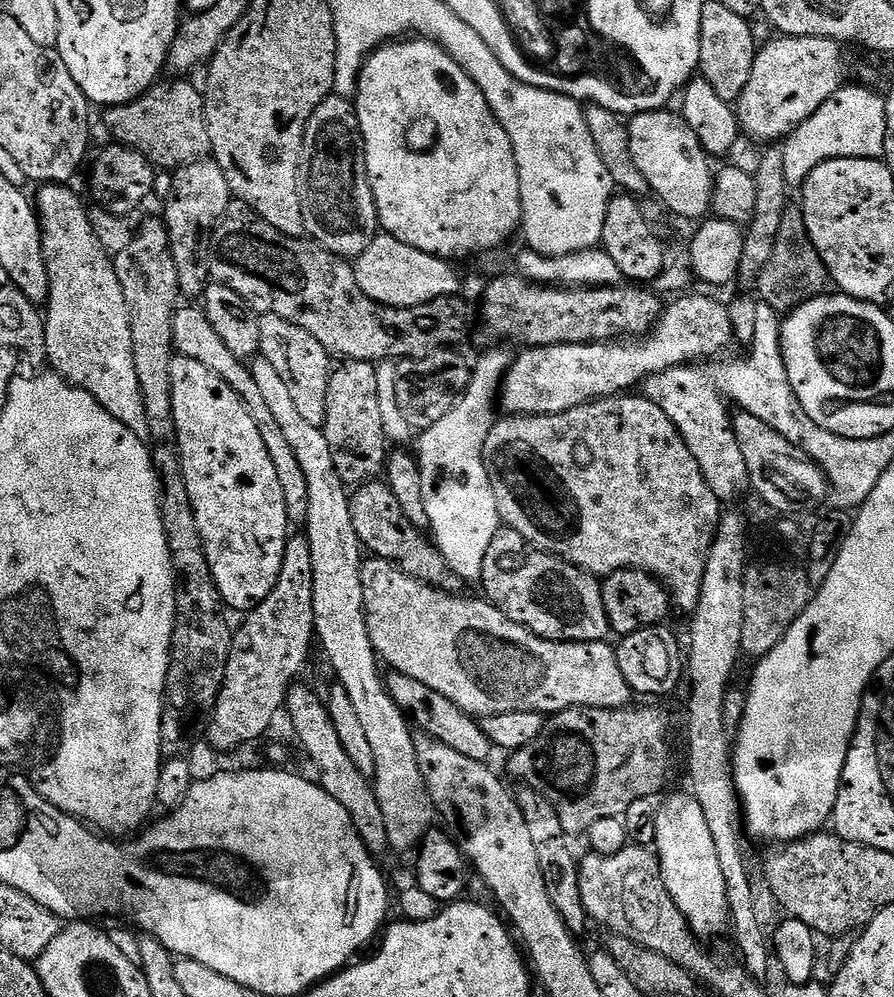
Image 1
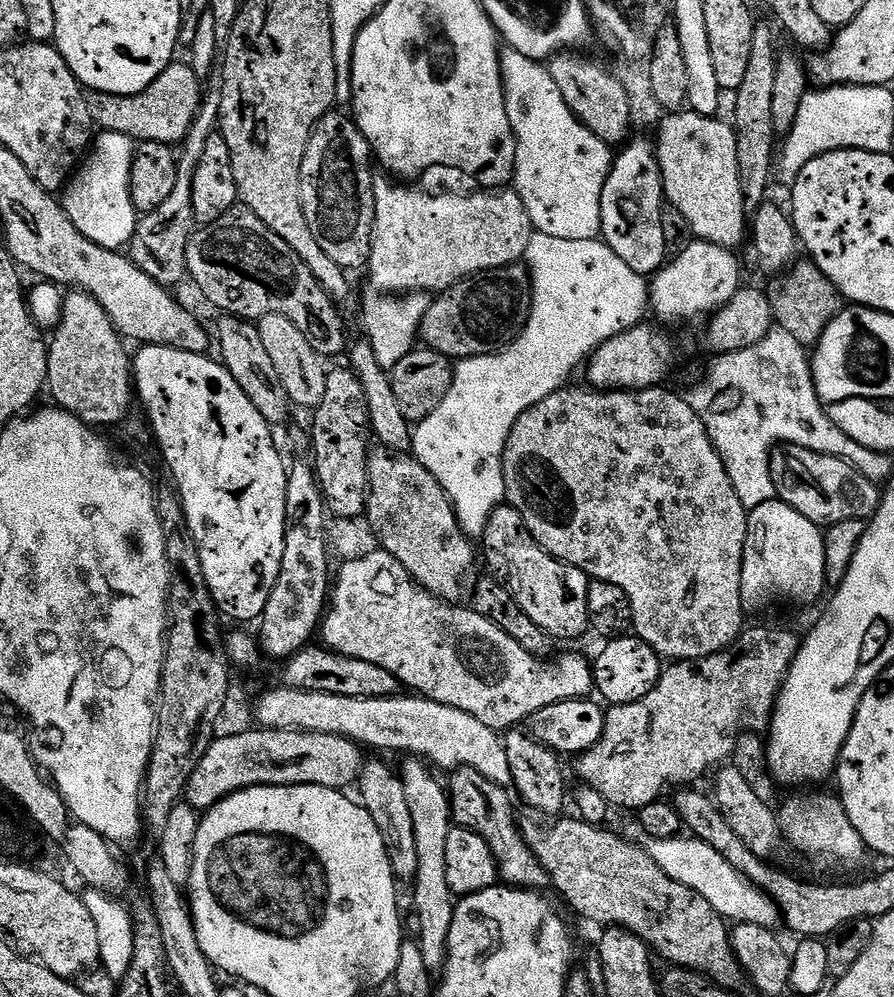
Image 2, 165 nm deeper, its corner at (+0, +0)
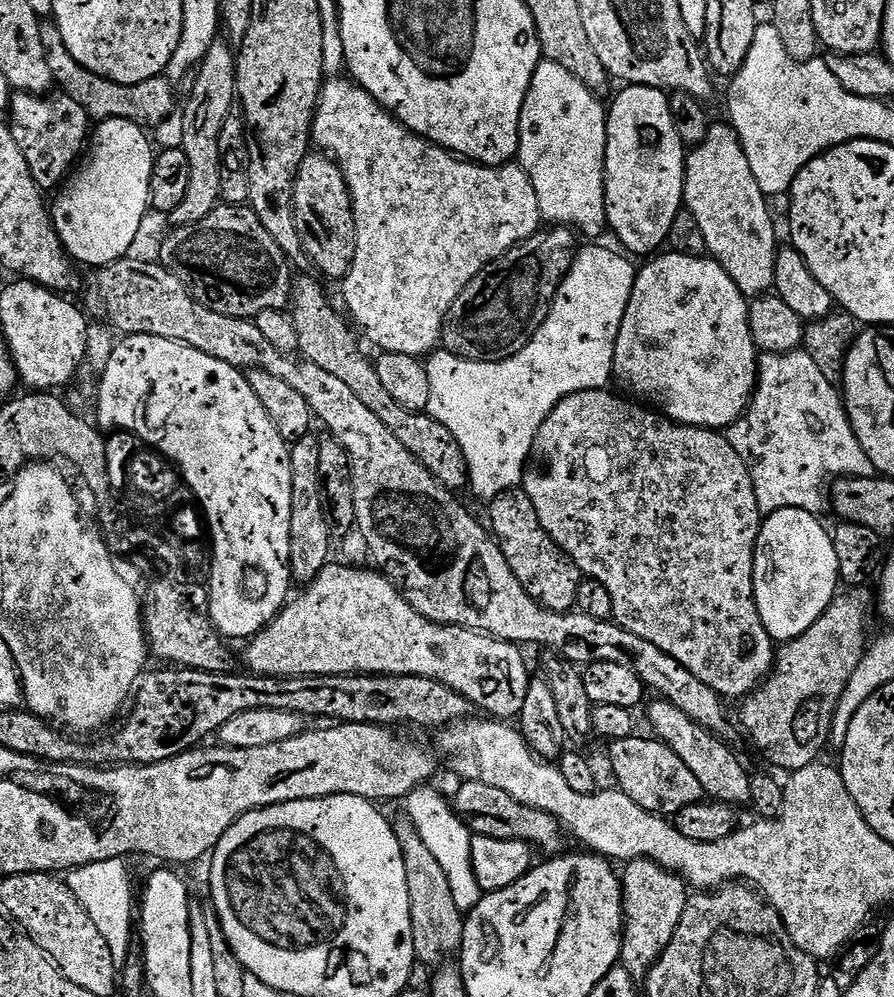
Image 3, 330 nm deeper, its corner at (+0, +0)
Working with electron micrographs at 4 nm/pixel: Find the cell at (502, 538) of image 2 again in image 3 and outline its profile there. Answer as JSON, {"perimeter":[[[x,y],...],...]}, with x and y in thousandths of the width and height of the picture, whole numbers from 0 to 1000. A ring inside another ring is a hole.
{"perimeter":[[[585,488],[557,495],[545,510],[548,533],[559,547],[566,564],[570,564],[575,580],[584,584],[584,592],[588,592],[588,596],[593,596],[593,600],[597,600],[597,604],[611,612],[641,613],[651,581],[649,569],[617,543],[611,532],[606,532],[606,524],[602,524],[602,512],[597,512],[597,504],[593,504]]]}

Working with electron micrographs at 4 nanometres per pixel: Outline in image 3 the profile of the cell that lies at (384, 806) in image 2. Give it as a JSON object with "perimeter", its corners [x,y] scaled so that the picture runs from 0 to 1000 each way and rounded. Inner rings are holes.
{"perimeter":[[[444,821],[441,829],[445,849],[450,849],[450,865],[454,865],[454,893],[459,893],[459,921],[465,962],[471,968],[488,969],[498,961],[509,960],[513,956],[520,916],[512,913],[499,876],[494,874],[485,857],[481,857],[477,845],[472,845],[472,837],[468,837],[460,822]]]}

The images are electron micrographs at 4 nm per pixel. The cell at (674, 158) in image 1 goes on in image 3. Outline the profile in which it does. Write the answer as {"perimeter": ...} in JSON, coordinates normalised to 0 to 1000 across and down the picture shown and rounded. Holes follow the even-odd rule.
{"perimeter":[[[798,123],[785,143],[768,153],[765,161],[765,209],[781,222],[781,228],[790,239],[791,256],[806,265],[817,279],[821,279],[821,287],[826,287],[832,297],[845,299],[862,294],[866,289],[866,263],[870,252],[868,229],[864,226],[864,213],[859,210],[860,198],[848,191],[848,182],[839,171],[839,162],[834,162],[834,150],[830,150],[826,134],[818,123],[809,123]]]}

